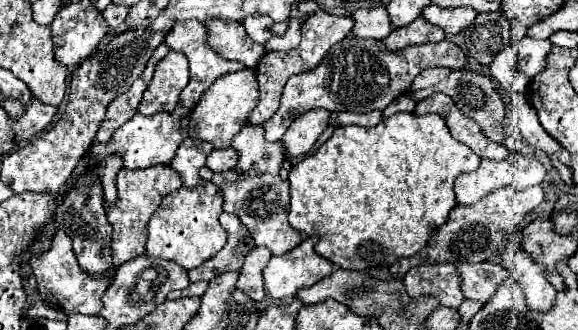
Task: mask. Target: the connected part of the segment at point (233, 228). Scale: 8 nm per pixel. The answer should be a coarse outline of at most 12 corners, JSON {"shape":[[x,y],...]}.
{"shape":[[220,215],[228,243],[200,267],[190,281],[210,281],[238,271],[254,241],[240,219]]}

